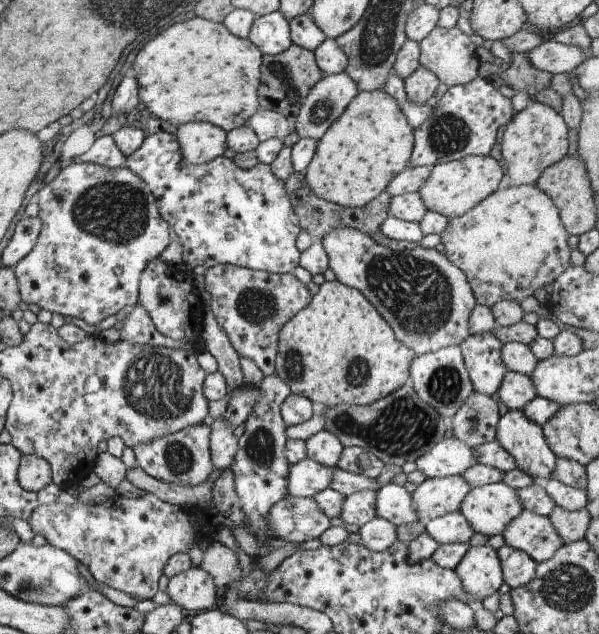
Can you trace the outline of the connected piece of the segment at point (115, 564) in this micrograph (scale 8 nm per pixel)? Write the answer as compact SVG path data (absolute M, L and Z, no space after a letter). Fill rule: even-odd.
M146 492L144 495L140 497L127 498L118 493L115 493L108 502L104 504L84 504L80 501L75 501L74 503L67 505L63 504L60 501L56 501L54 503L48 505L40 504L39 508L36 508L34 513L32 513L31 519L28 523L31 525L34 534L42 534L46 537L47 541L52 544L55 548L60 548L66 551L66 553L72 554L72 557L75 557L77 561L80 563L84 563L88 569L90 569L94 579L100 584L109 585L114 589L118 589L118 591L126 591L126 593L130 593L130 595L135 595L136 599L139 601L144 599L152 599L156 591L158 591L158 580L162 577L164 566L168 563L168 560L178 552L184 552L188 554L191 547L198 544L200 547L200 543L204 539L202 533L200 532L200 520L198 517L195 517L193 513L195 509L186 509L181 506L174 506L169 502L164 502L160 500L155 494L151 492Z

